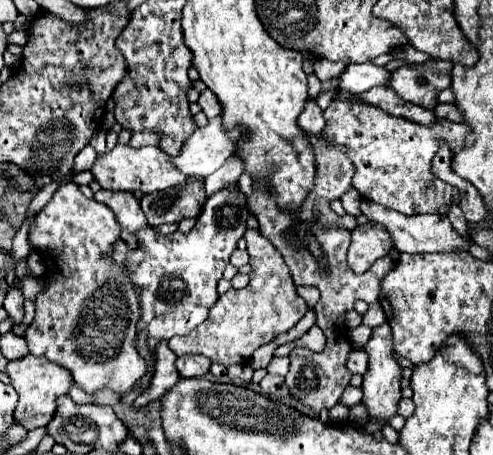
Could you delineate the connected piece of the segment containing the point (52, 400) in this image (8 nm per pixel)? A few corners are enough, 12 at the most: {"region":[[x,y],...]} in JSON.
{"region":[[44,357],[10,361],[18,393],[14,417],[44,427],[56,399],[70,393],[72,375]]}

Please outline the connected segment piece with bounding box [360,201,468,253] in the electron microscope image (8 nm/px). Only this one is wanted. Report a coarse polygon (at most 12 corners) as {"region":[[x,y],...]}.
{"region":[[362,201],[398,253],[468,249],[444,215],[406,217]]}

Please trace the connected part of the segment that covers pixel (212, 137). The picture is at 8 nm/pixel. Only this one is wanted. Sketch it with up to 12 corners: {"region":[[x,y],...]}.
{"region":[[210,119],[170,163],[206,177],[234,155],[234,133]]}

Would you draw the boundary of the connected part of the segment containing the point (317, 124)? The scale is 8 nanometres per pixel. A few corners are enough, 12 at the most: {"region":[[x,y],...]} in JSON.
{"region":[[316,99],[306,103],[300,125],[320,135],[326,121]]}

